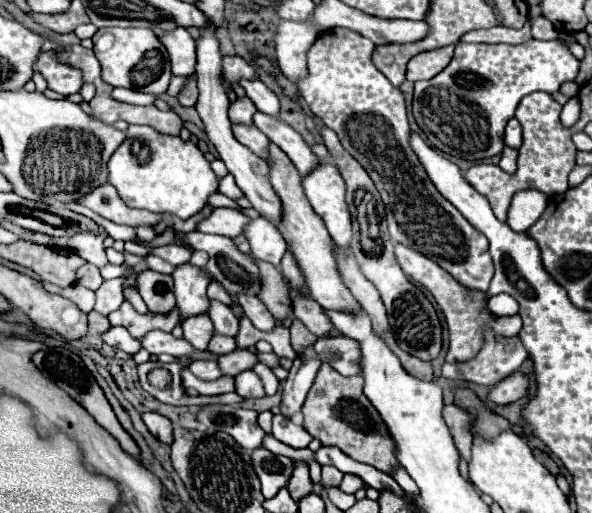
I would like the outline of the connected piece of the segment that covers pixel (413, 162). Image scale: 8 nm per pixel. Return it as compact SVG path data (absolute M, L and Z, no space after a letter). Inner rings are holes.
M330 29L308 49L308 75L298 79L310 111L330 127L344 149L368 171L384 205L392 241L408 245L446 269L462 287L486 291L494 275L488 239L476 231L428 181L408 145L410 125L404 95L372 63L374 43L350 29Z

